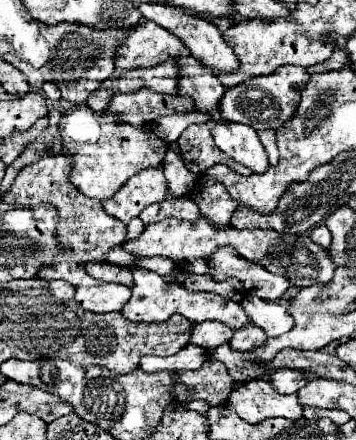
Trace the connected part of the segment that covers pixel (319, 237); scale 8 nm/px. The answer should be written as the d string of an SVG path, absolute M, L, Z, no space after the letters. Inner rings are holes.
M318 226L310 232L310 240L324 246L324 248L328 248L330 246L330 230L326 226Z

